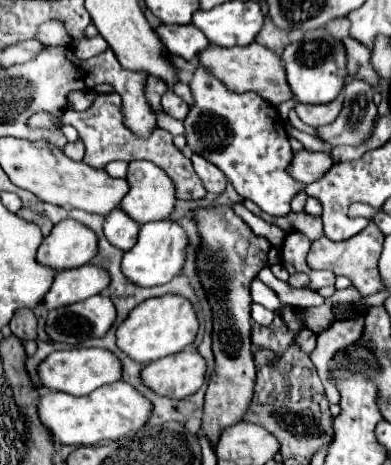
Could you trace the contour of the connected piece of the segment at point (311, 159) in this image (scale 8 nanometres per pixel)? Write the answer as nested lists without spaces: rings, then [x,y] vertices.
[[[299,150],[295,152],[295,160],[291,160],[291,176],[303,184],[311,184],[319,180],[329,168],[333,166],[331,154],[321,154],[321,152],[307,152]]]

